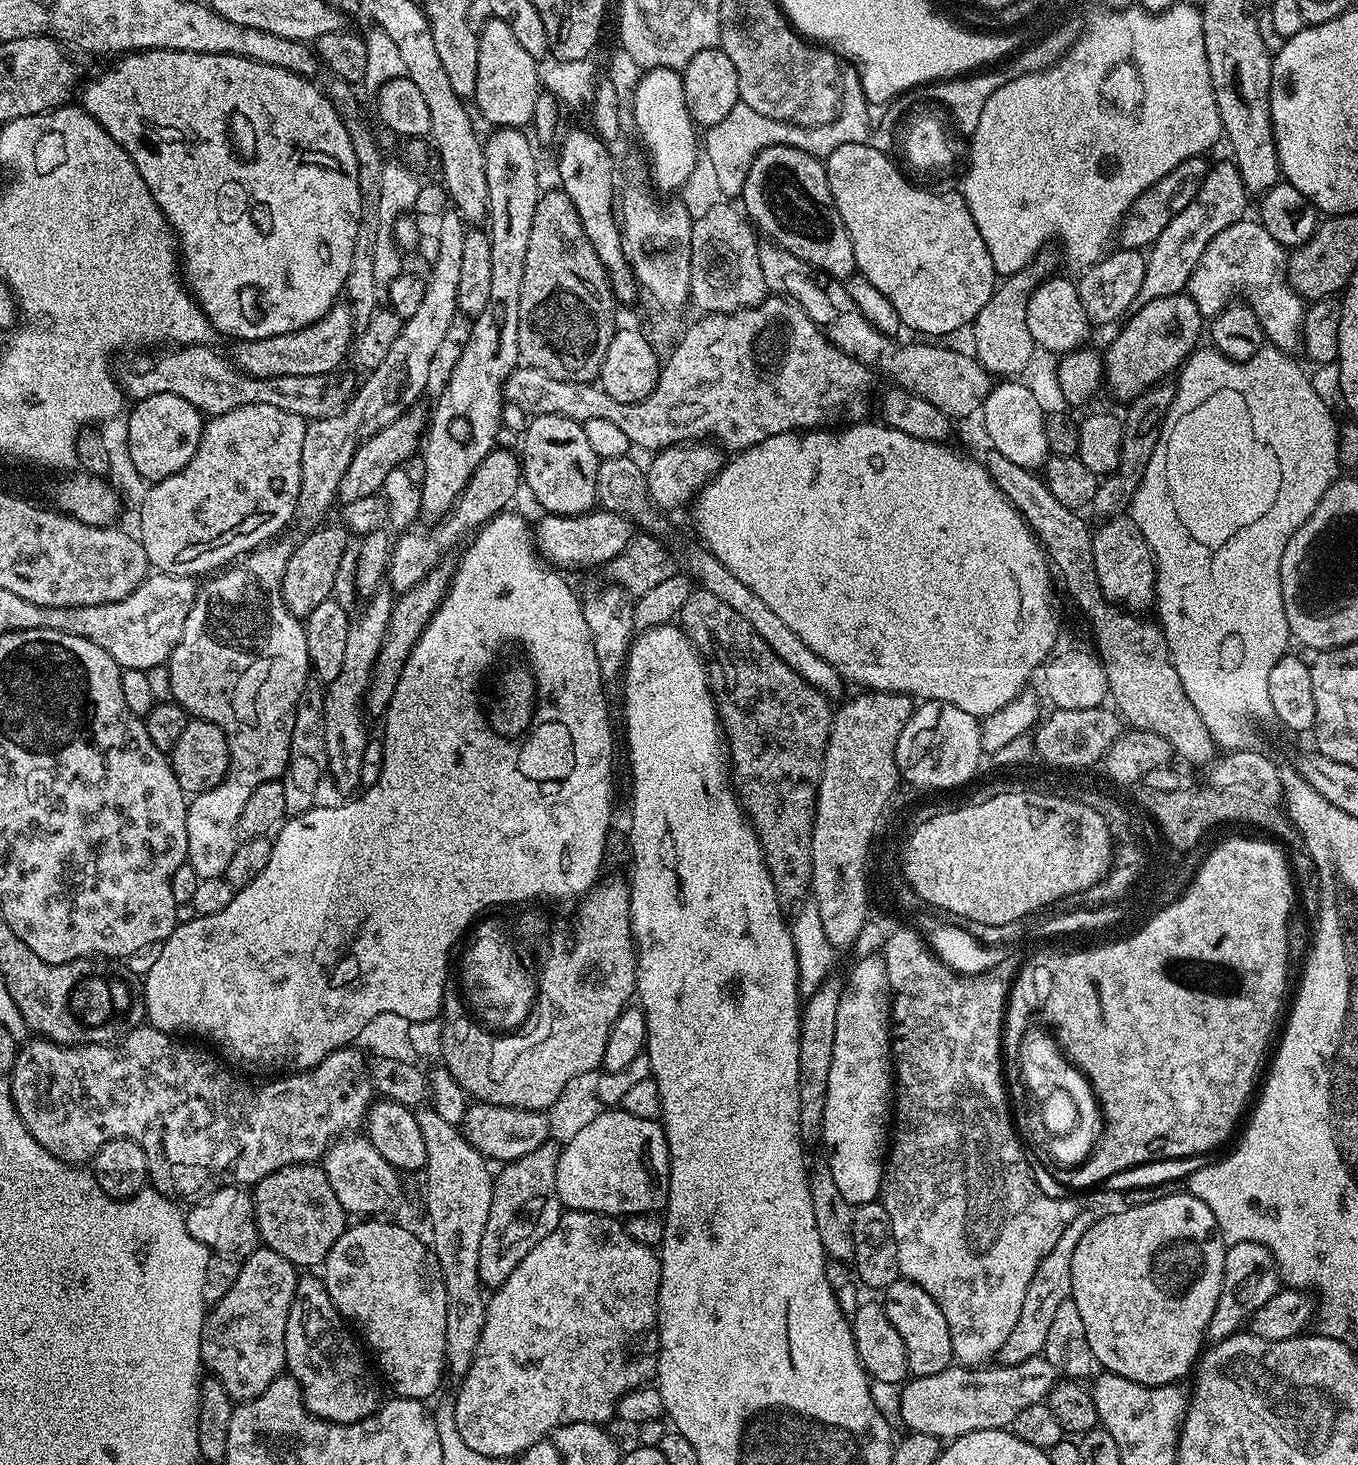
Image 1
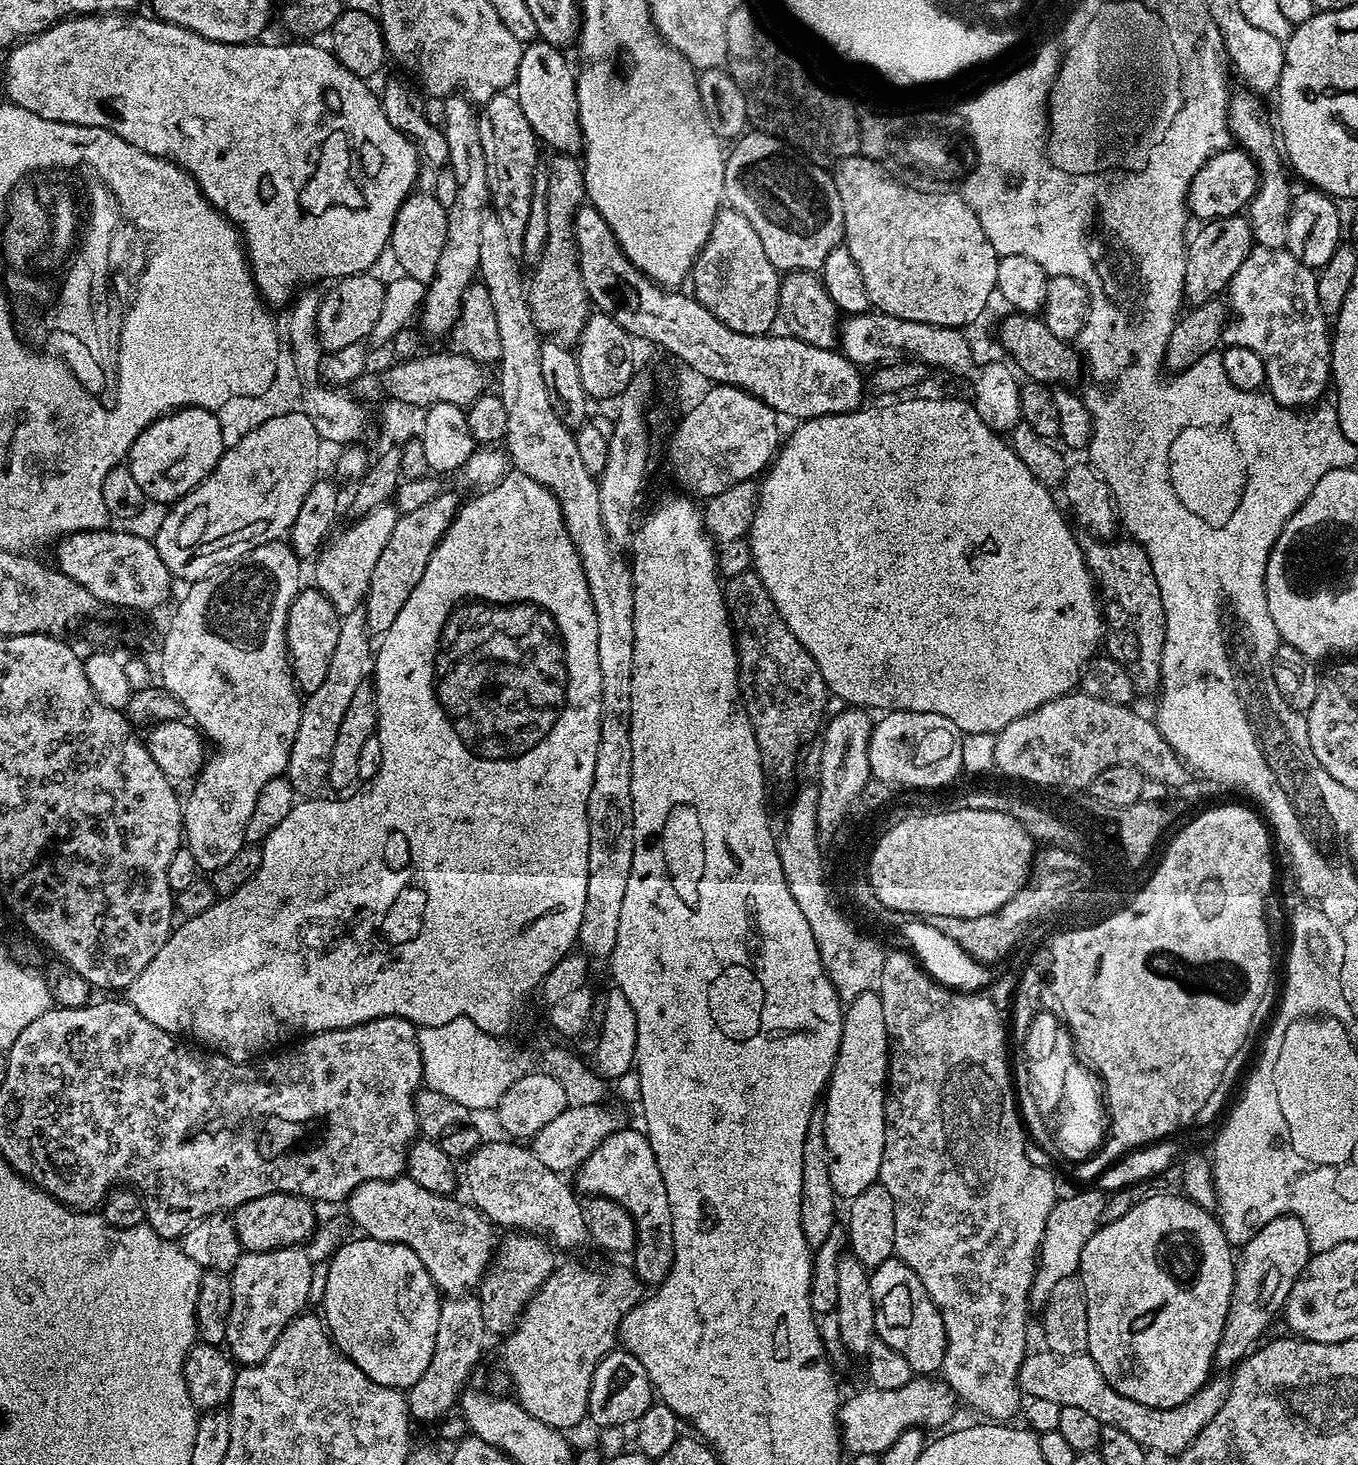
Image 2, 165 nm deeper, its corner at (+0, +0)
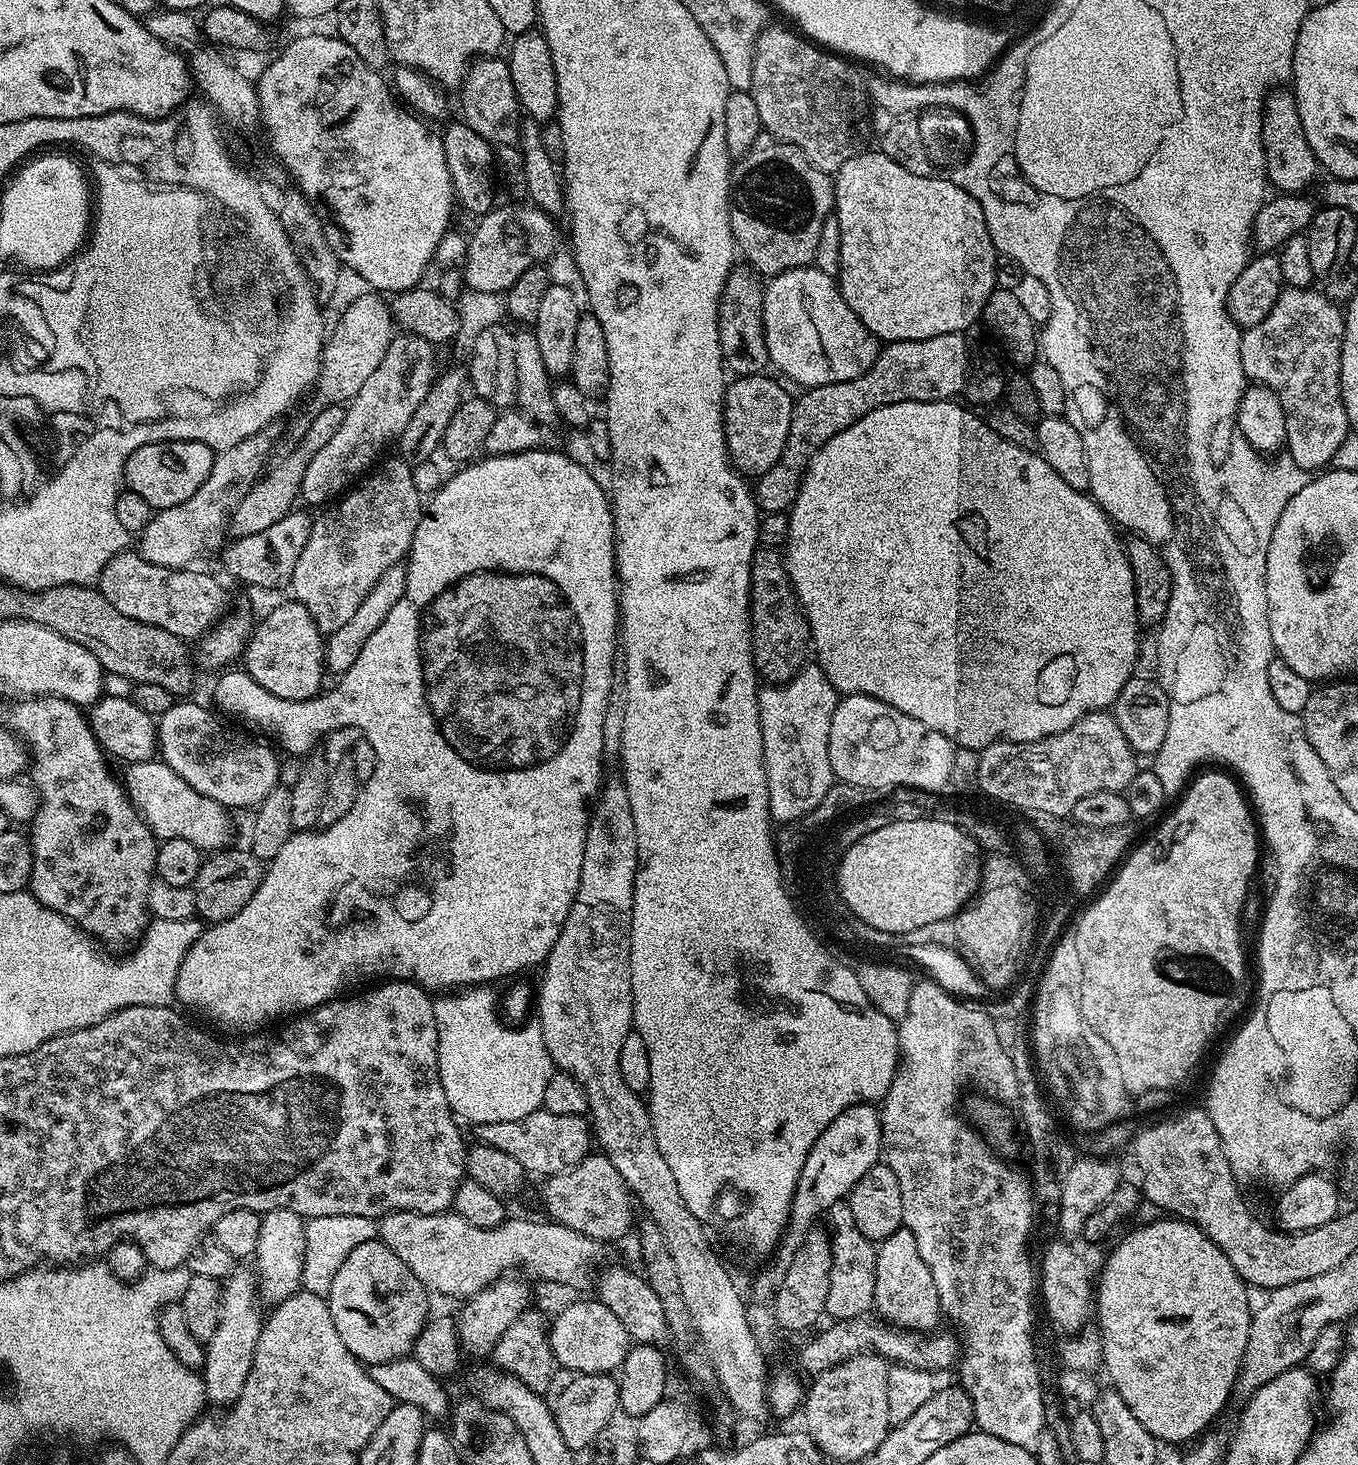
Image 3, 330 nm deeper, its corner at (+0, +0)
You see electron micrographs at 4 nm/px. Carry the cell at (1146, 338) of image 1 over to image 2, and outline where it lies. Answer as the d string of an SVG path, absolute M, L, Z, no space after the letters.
M1247 215L1231 216L1221 220L1210 220L1196 237L1191 237L1184 279L1184 294L1192 306L1204 304L1219 297L1227 289L1228 283L1238 274L1238 268L1246 262L1254 247L1252 228Z

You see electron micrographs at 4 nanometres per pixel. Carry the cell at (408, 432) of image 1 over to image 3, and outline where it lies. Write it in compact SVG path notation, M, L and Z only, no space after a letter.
M293 510L274 522L274 526L258 530L258 534L233 539L233 544L224 552L225 570L234 579L244 584L253 584L256 588L287 589L294 578L294 566L298 566L298 558L302 550L306 550L306 542L310 542L312 521L311 515Z

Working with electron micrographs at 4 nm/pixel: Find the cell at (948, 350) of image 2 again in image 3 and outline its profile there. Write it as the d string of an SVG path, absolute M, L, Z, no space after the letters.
M815 266L786 270L767 281L764 288L764 337L771 367L776 367L781 377L789 376L794 383L801 384L799 387L804 390L834 382L850 382L850 378L866 374L880 356L882 347L881 341L862 326L858 314L846 306L837 281L822 274L822 270Z

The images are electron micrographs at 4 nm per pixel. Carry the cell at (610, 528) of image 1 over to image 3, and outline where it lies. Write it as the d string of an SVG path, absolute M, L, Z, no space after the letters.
M768 374L742 376L724 389L724 441L728 447L728 458L737 472L748 478L760 476L774 462L786 446L790 434L793 397Z

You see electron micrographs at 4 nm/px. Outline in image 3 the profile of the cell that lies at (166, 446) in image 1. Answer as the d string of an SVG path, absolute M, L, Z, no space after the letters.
M154 442L138 446L124 463L124 484L127 491L138 494L153 510L178 506L186 498L194 498L198 486L210 478L210 466L214 466L216 453L202 442Z

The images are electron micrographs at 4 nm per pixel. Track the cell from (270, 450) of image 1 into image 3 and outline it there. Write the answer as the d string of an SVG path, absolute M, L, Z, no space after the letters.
M339 404L324 408L312 416L312 424L297 443L301 444L289 456L282 457L273 472L265 471L246 494L246 498L242 498L236 511L231 513L230 528L231 531L235 531L237 537L258 534L258 530L266 530L266 526L274 526L274 522L278 522L288 512L293 511L295 504L292 503L297 503L302 474L306 470L310 458L315 452L322 450L322 446L326 446L326 442L330 442L330 438L334 438L338 426L342 426L343 417L344 408Z

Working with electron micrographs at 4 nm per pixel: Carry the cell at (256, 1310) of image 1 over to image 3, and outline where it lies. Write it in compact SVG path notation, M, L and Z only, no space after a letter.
M275 1208L260 1218L258 1242L254 1253L254 1275L258 1296L265 1305L275 1306L301 1291L304 1279L302 1270L306 1262L306 1220L294 1210Z

